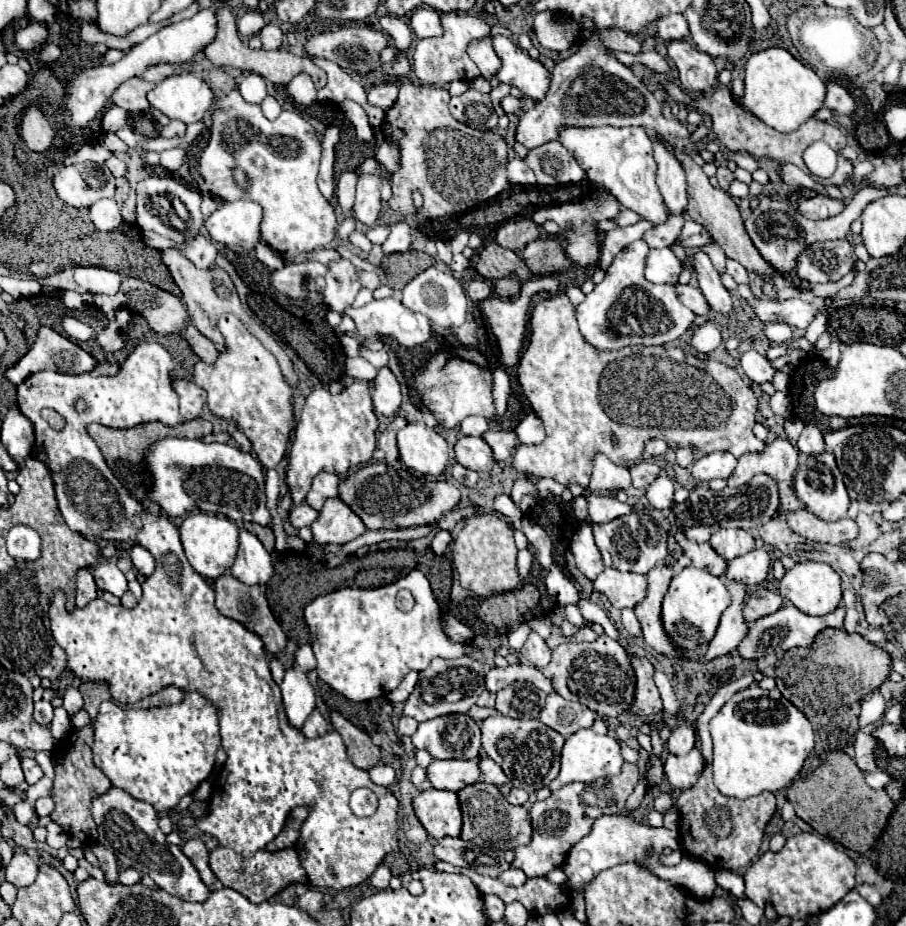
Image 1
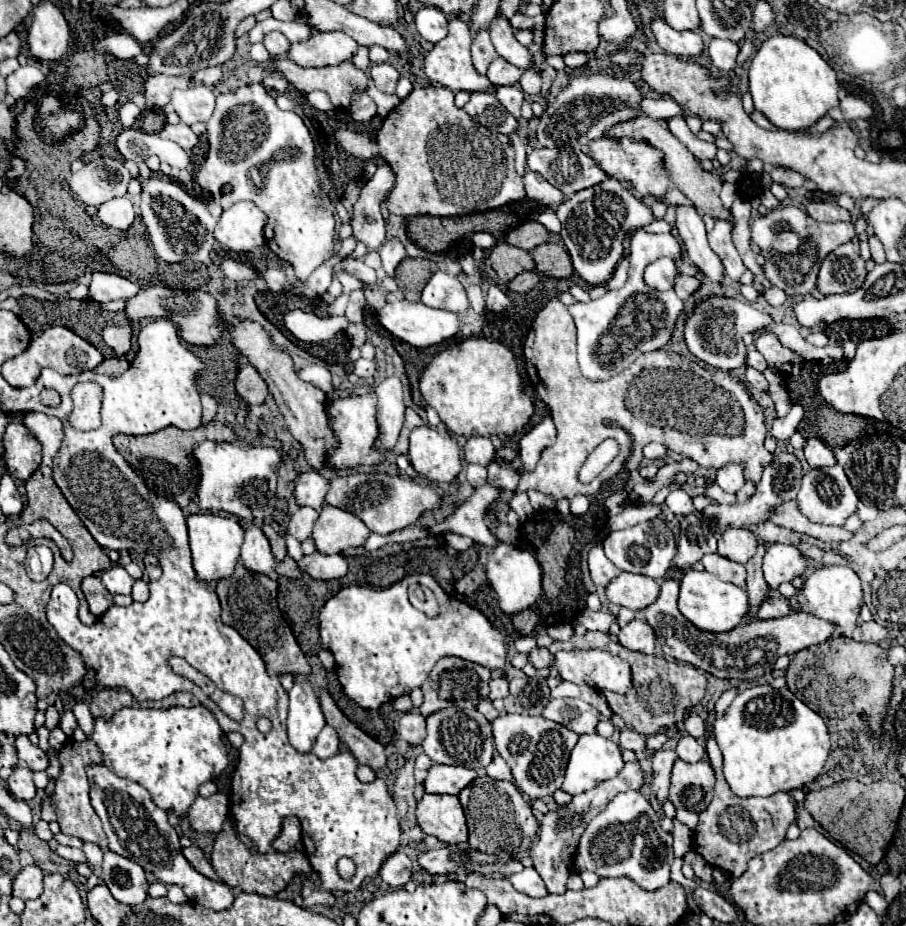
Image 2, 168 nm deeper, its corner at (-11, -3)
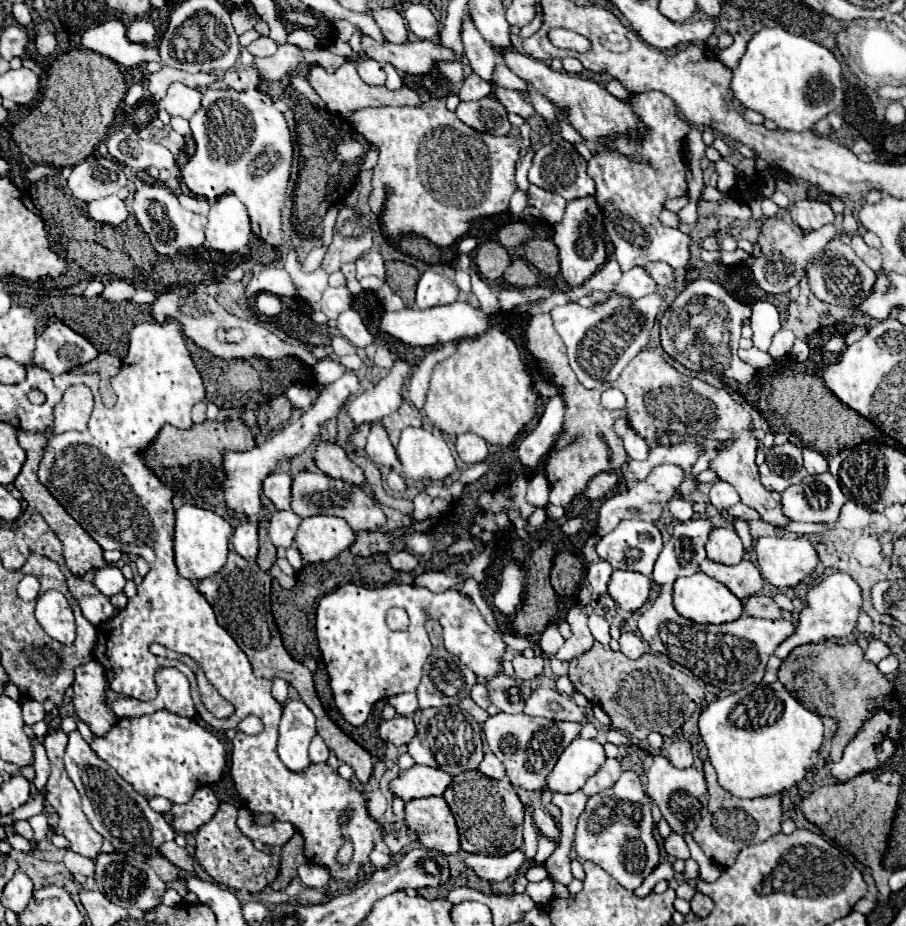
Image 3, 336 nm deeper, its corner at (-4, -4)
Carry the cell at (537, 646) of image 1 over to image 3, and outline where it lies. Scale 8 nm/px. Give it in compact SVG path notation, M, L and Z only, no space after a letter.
M515 655L513 659L515 667L515 677L517 679L533 679L543 671L543 657L525 657L525 655Z

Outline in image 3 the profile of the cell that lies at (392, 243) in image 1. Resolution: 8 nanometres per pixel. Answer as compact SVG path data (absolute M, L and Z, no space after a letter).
M369 251L365 255L361 255L357 261L357 277L365 277L365 275L375 275L385 279L385 261L381 257L379 251Z

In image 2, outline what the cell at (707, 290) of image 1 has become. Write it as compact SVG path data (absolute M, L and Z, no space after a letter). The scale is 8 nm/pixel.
M676 206L676 228L682 236L686 252L692 264L712 282L722 284L724 280L724 266L716 252L710 248L702 216L694 206Z

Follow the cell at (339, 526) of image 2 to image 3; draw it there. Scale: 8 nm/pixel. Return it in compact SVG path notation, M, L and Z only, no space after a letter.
M307 517L301 521L293 539L293 547L305 563L325 563L349 549L355 541L355 531L339 517Z

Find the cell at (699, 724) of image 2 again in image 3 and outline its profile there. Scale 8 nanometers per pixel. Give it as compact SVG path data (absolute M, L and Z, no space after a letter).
M705 763L705 779L709 789L709 815L697 825L697 829L693 831L693 839L697 841L697 845L703 849L707 857L711 857L723 867L731 867L735 863L737 853L743 847L763 843L781 831L783 809L781 809L781 799L777 795L739 799L719 787L717 775L711 763Z

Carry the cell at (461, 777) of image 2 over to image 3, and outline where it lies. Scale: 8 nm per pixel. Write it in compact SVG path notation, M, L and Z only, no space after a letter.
M413 765L411 769L399 773L391 783L389 789L395 797L403 799L405 803L419 797L443 795L447 785L451 783L451 775L427 765Z

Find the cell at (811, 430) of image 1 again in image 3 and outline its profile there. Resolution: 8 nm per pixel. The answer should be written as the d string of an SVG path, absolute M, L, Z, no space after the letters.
M807 447L803 449L803 465L809 475L821 475L827 471L827 459L821 453Z

